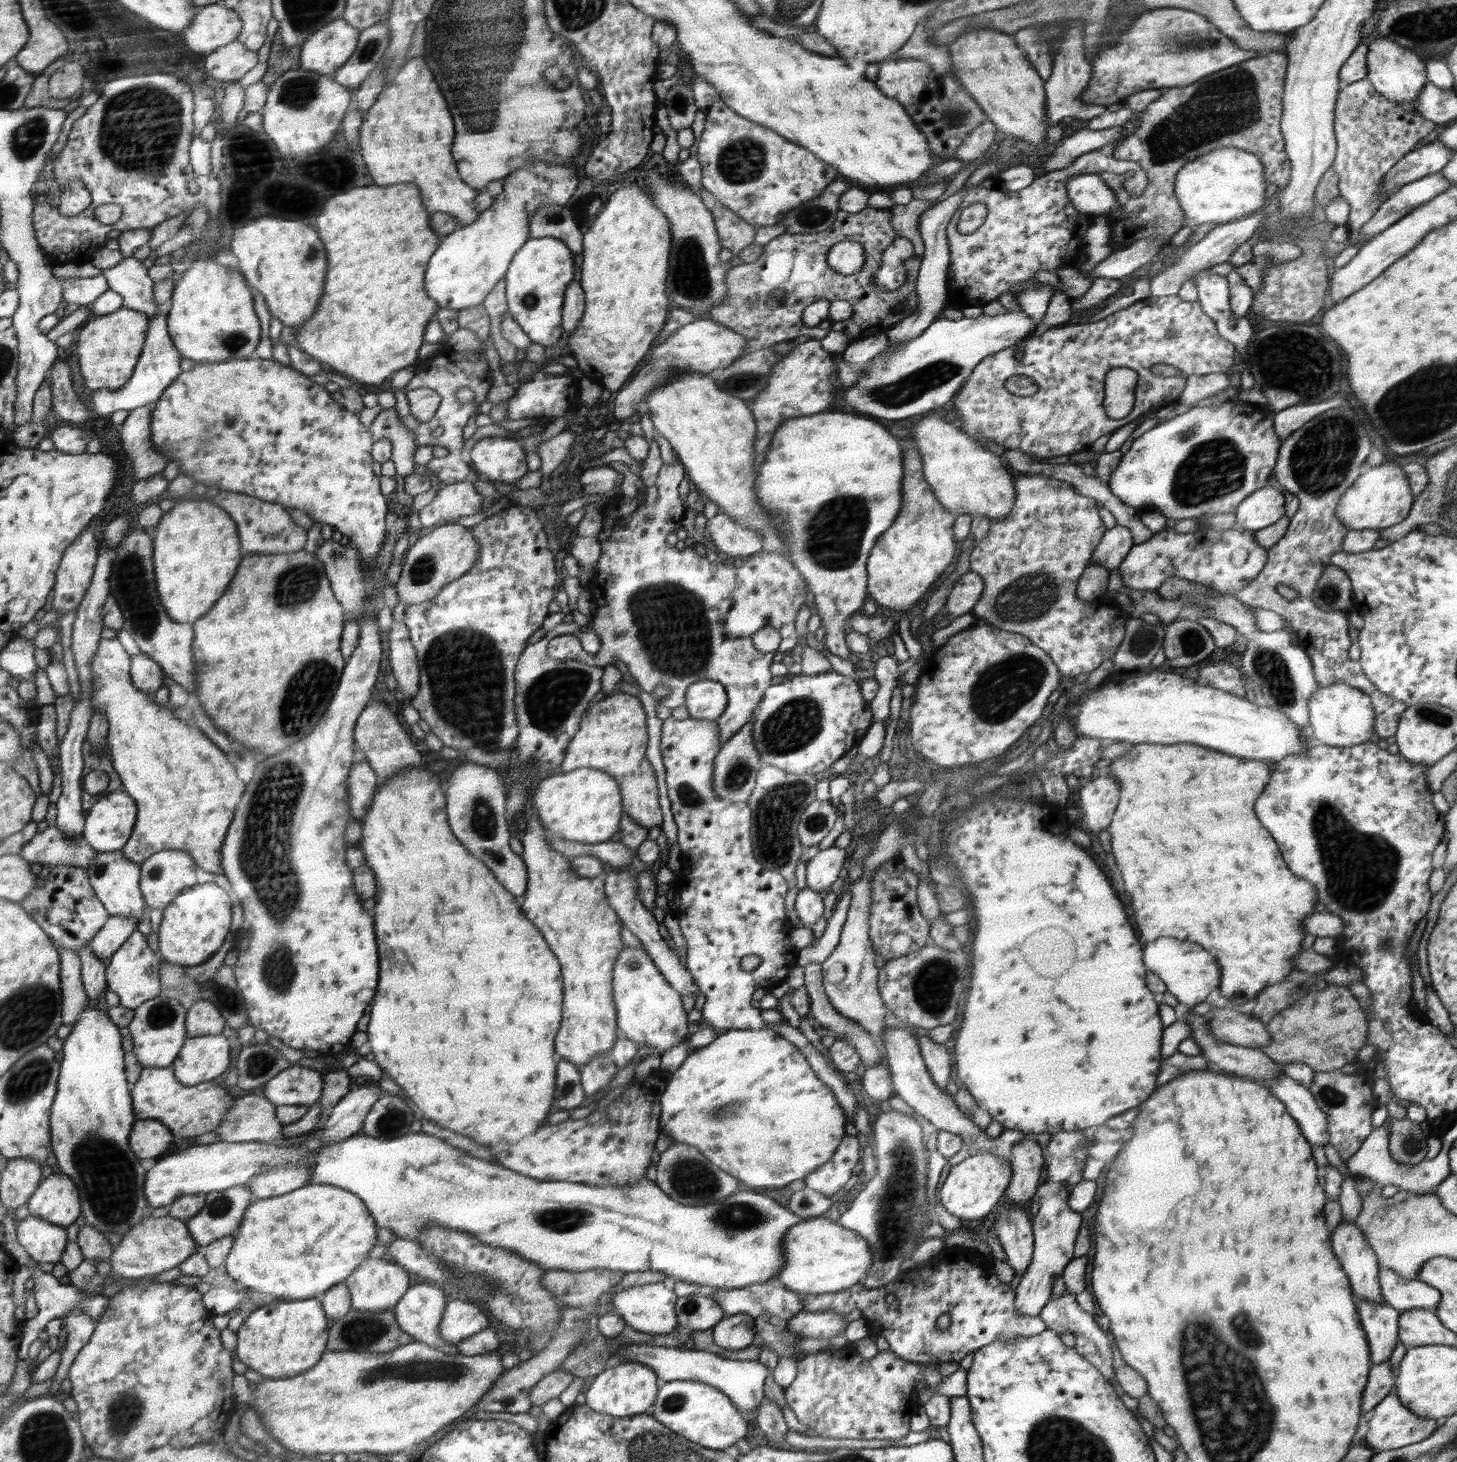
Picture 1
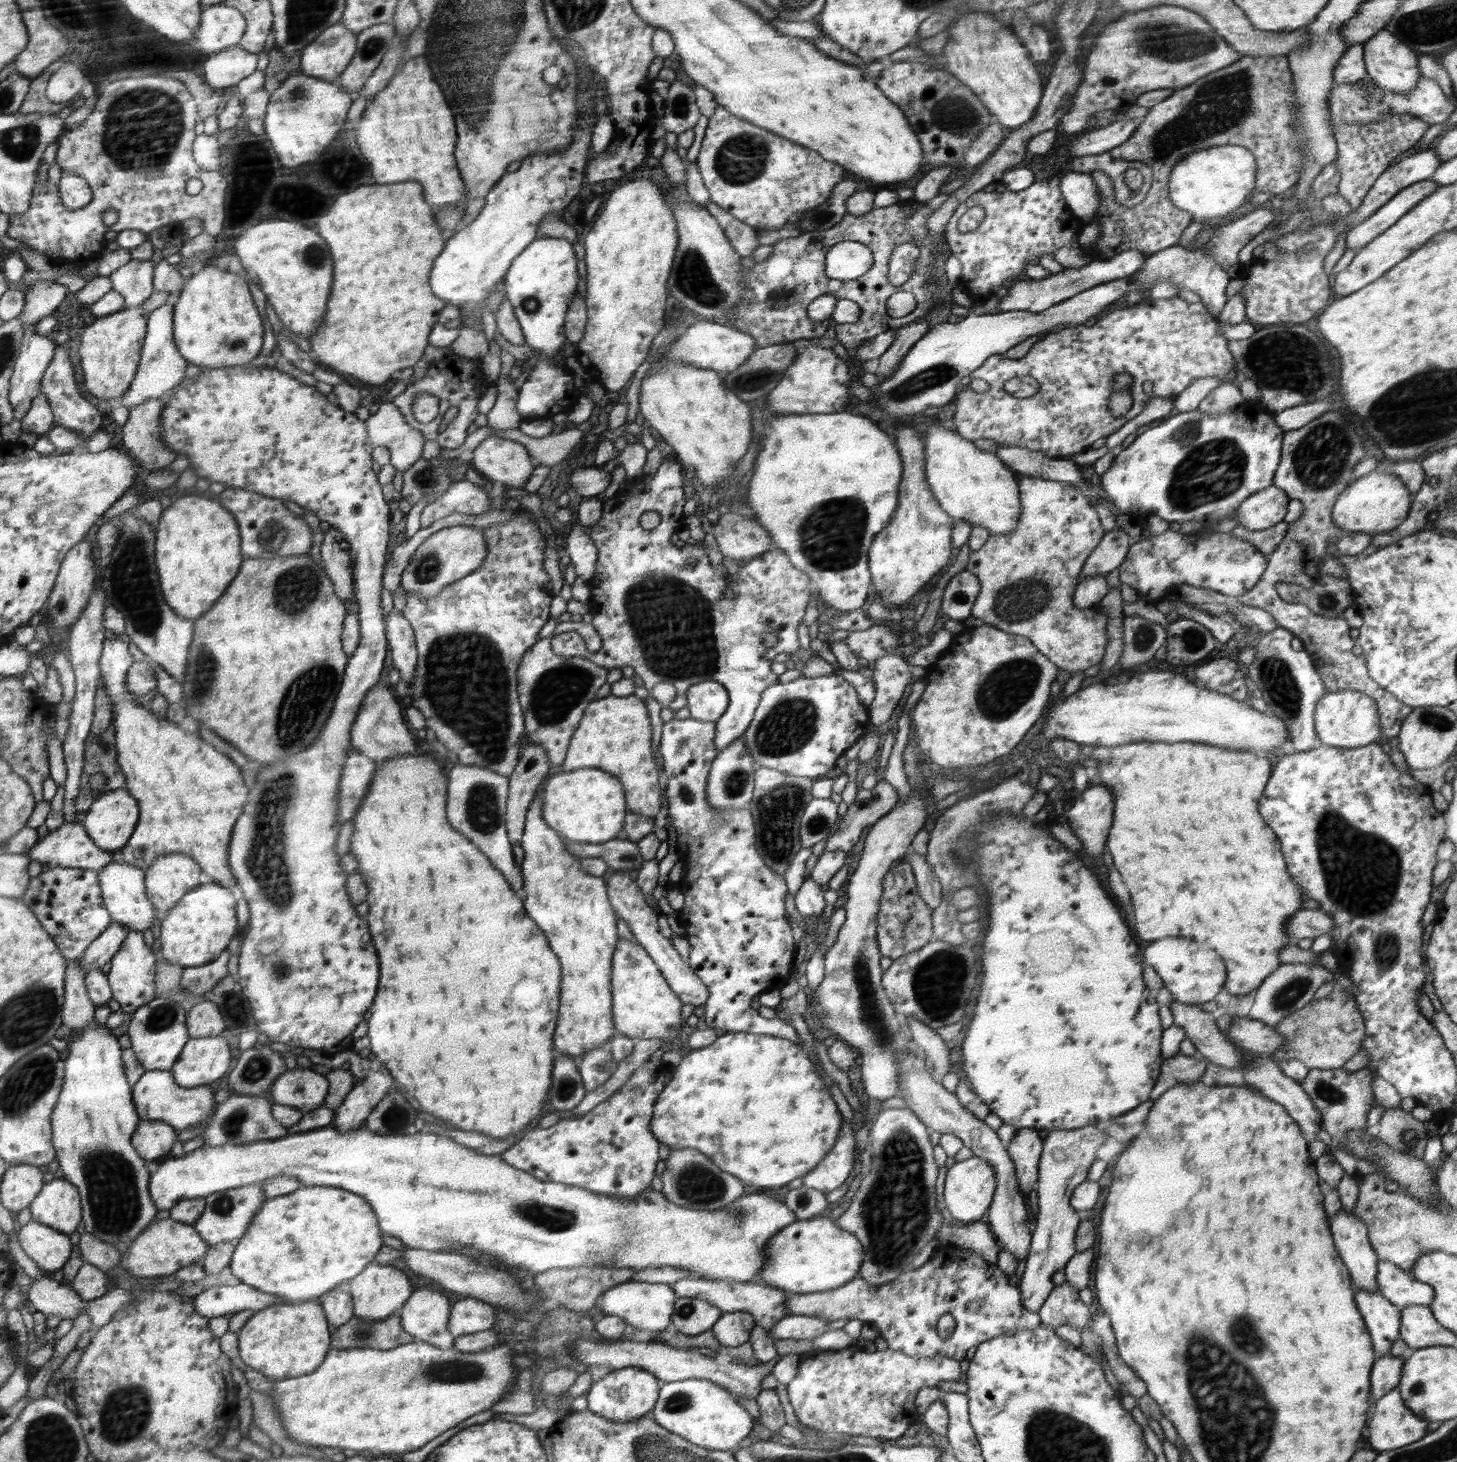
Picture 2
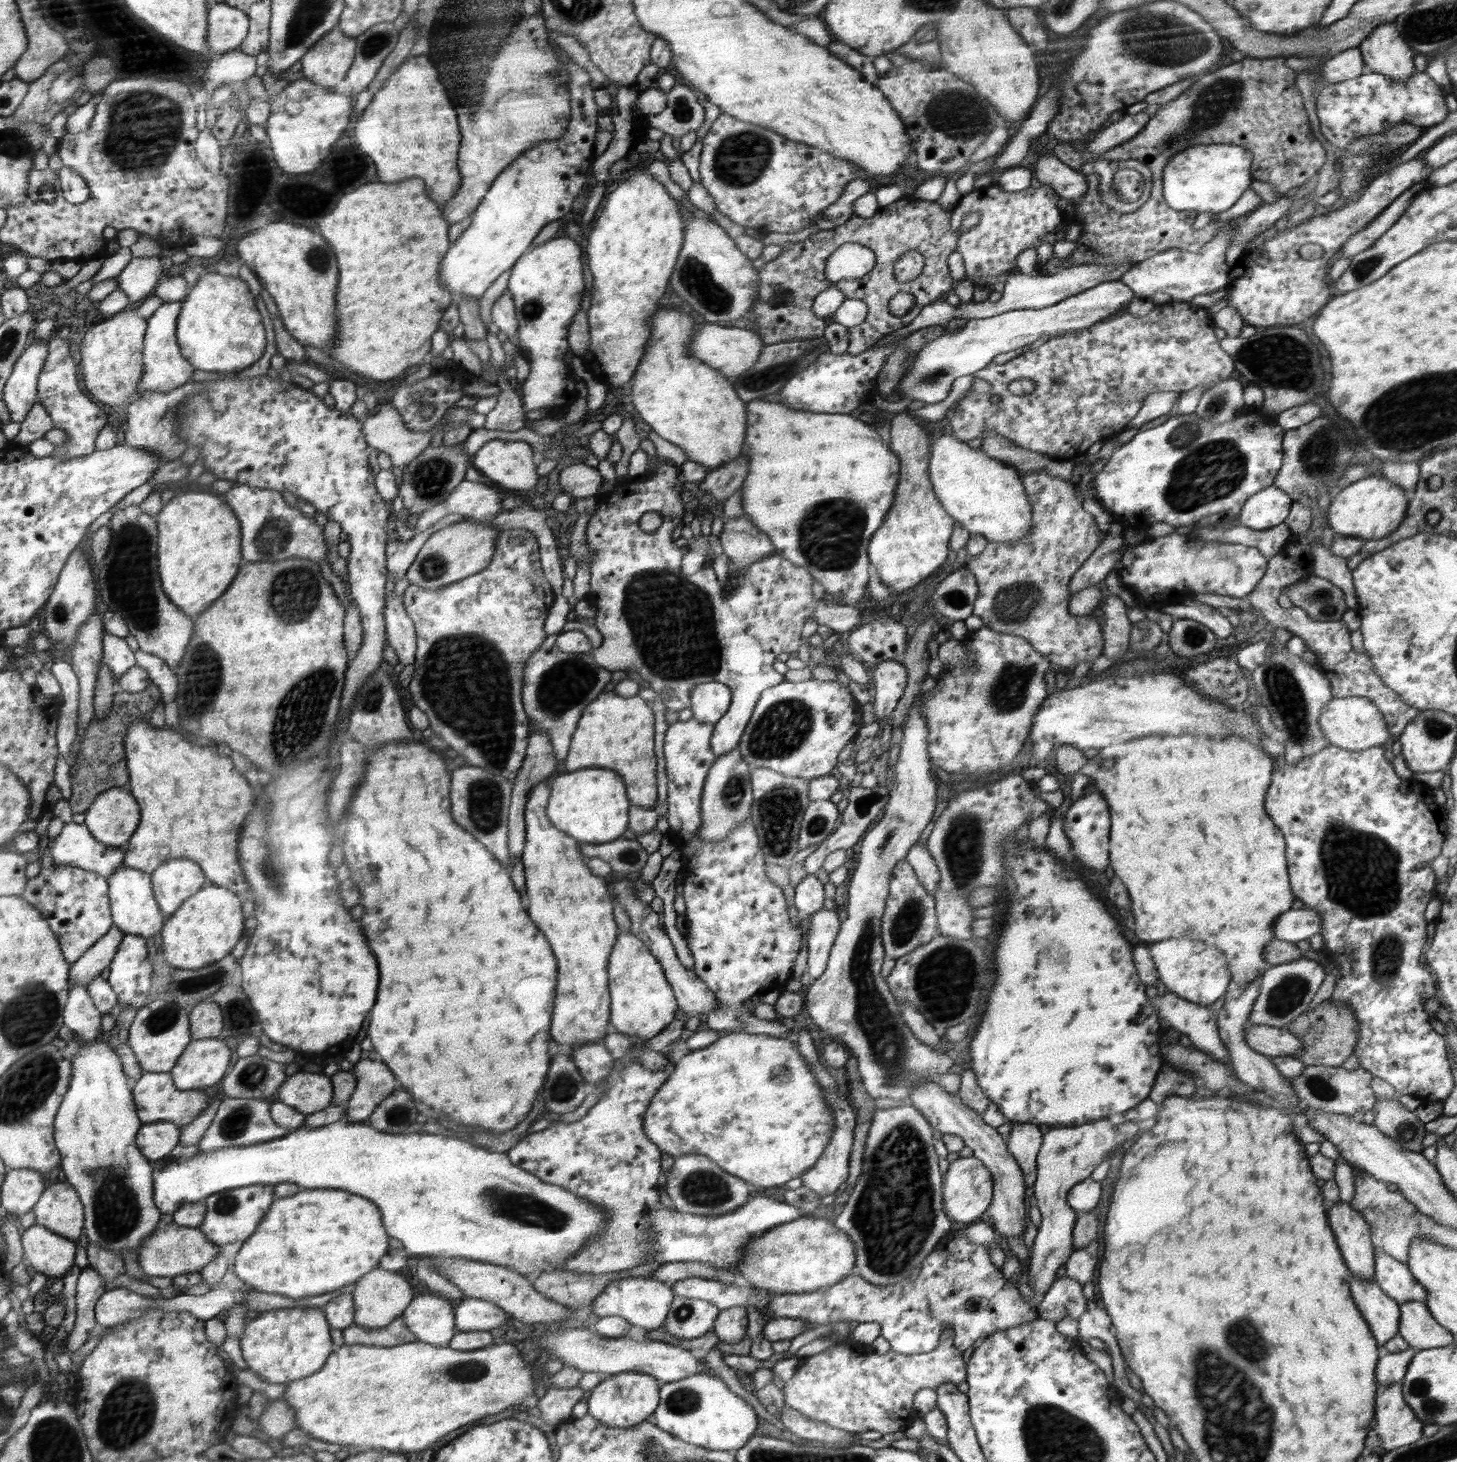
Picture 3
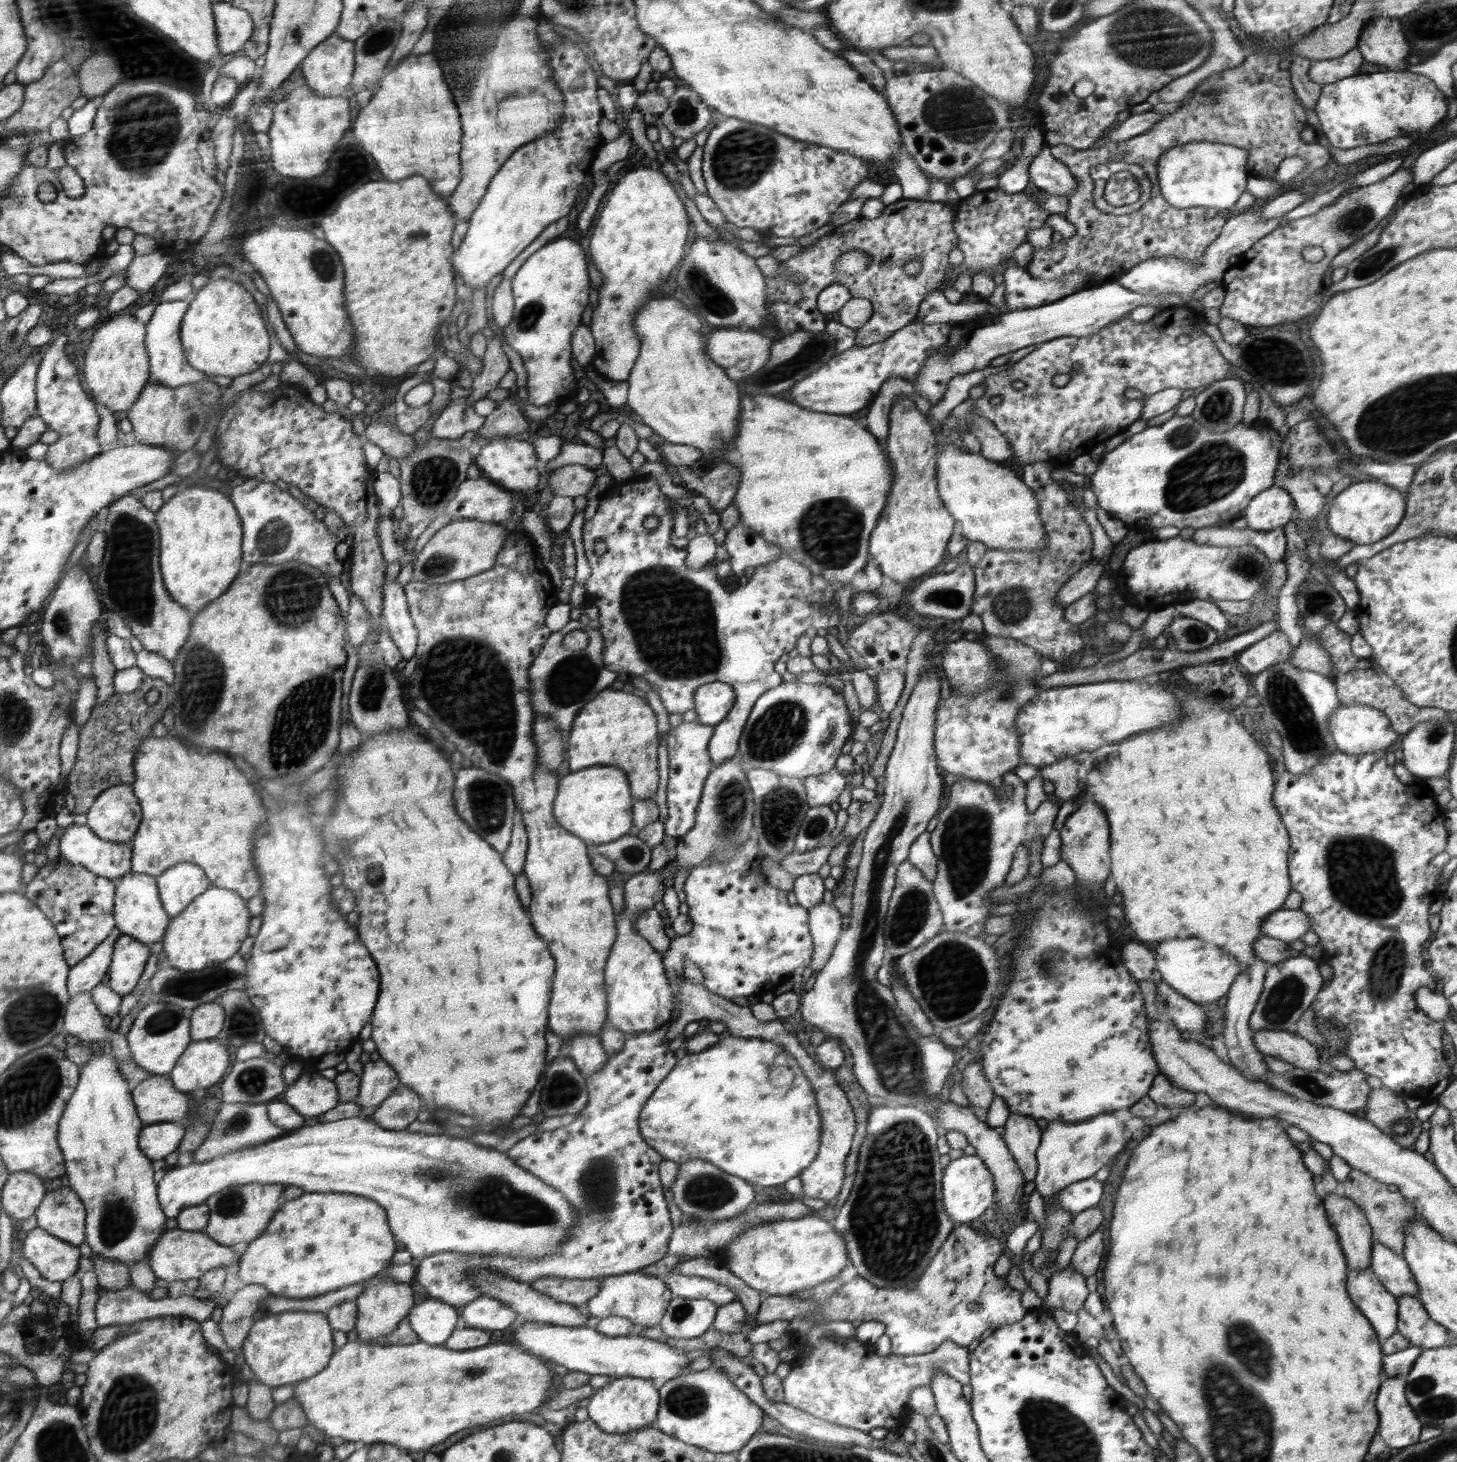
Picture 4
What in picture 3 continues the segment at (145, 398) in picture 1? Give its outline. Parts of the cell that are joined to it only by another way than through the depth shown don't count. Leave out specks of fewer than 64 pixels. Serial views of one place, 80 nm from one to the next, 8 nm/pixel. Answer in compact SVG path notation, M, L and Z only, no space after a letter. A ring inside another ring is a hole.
M181 301L164 303L164 306L159 308L156 314L149 319L149 331L145 347L147 368L145 368L143 382L141 382L139 386L139 395L133 396L129 404L136 402L146 391L172 392L175 388L191 382L190 377L197 368L192 366L192 364L182 356L176 338L176 325L181 306Z

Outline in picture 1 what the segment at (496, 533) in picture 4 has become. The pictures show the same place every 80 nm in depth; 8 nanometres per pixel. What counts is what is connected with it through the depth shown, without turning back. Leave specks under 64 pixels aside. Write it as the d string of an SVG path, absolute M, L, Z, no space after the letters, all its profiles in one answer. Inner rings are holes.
M446 524L415 540L405 551L402 571L395 585L397 600L408 606L427 603L443 590L447 584L464 576L481 556L481 547L472 536L471 528L459 524Z

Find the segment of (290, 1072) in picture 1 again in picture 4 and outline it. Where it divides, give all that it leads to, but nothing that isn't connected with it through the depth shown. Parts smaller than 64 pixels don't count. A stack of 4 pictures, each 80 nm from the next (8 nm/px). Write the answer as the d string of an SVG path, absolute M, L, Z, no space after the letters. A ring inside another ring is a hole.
M303 1072L296 1082L288 1086L283 1100L304 1116L319 1116L340 1103L335 1082L313 1072Z

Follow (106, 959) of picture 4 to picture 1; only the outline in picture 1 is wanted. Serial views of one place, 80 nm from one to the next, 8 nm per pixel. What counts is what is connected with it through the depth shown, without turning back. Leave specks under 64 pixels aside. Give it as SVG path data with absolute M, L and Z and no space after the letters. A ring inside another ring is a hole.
M114 916L107 922L107 926L96 935L92 941L92 949L98 957L110 959L128 943L131 936L138 931L140 918L135 916Z

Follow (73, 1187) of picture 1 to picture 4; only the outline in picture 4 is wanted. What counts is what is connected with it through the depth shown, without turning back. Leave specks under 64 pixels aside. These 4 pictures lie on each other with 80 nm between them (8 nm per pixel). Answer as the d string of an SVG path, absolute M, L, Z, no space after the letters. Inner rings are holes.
M68 1182L47 1194L36 1215L39 1227L47 1229L48 1232L55 1233L56 1236L63 1237L76 1246L82 1246L87 1242L87 1204Z

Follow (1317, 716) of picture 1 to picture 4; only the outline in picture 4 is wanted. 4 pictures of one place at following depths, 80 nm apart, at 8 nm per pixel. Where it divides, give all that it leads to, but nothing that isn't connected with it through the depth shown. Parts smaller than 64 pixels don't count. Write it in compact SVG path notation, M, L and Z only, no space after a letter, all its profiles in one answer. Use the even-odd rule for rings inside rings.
M1339 704L1329 718L1329 731L1338 751L1346 754L1366 754L1386 750L1398 740L1398 733L1391 727L1389 718L1377 708L1367 704Z

